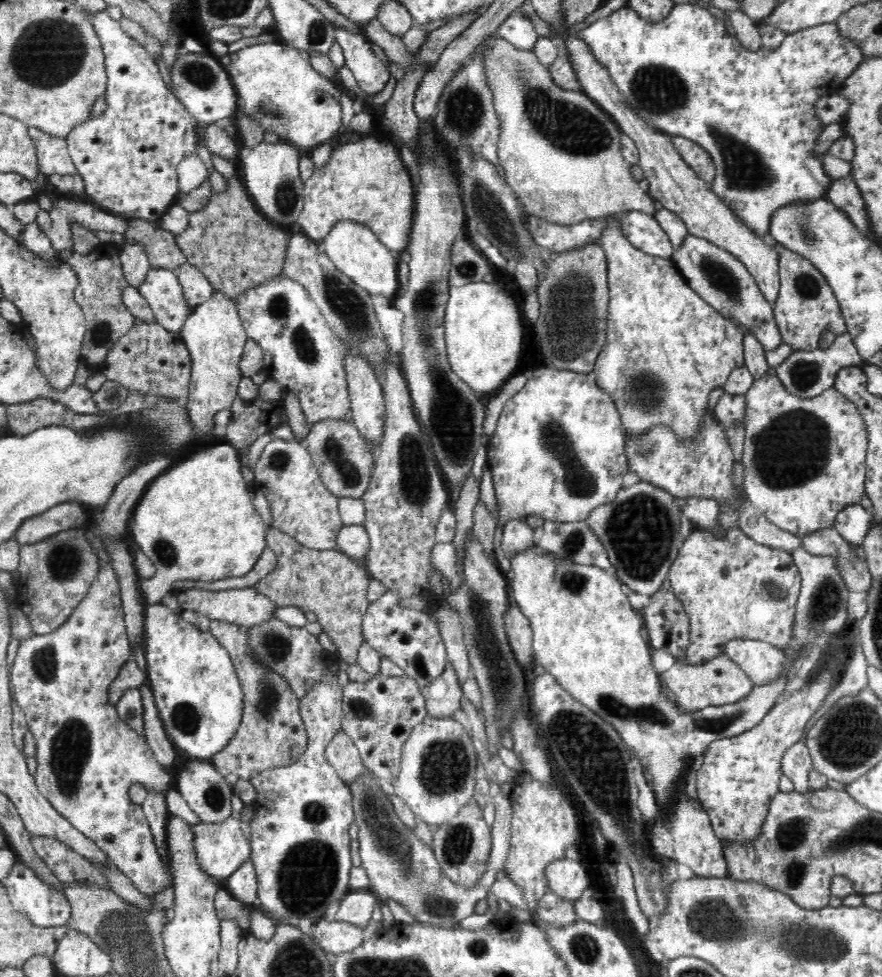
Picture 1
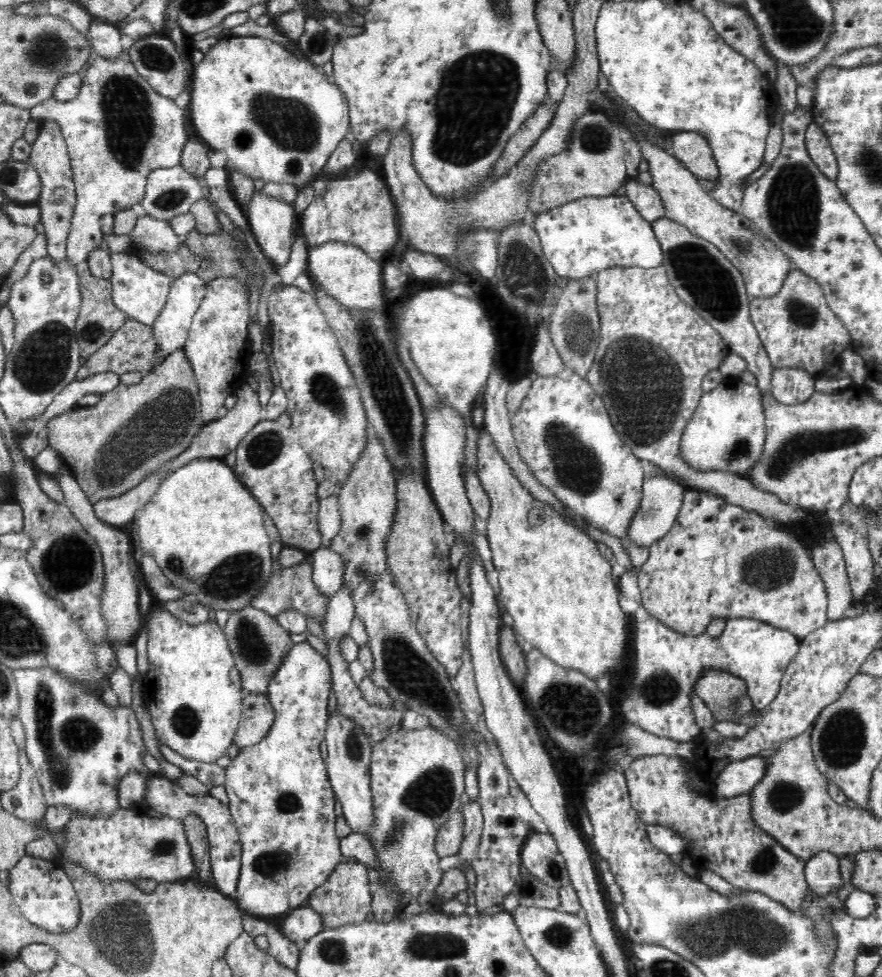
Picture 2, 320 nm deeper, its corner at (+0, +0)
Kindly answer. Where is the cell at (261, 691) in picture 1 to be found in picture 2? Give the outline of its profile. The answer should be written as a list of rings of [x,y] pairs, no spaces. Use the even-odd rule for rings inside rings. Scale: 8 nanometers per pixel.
[[[245,693],[242,718],[234,737],[234,743],[242,750],[260,742],[268,734],[274,720],[276,720],[276,715],[265,693]]]

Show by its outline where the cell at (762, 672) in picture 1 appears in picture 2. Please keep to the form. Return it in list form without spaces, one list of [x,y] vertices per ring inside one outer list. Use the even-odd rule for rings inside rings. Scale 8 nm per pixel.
[[[638,603],[638,609],[633,614],[634,633],[631,642],[631,653],[633,654],[629,670],[628,682],[622,684],[622,702],[620,712],[624,715],[626,722],[637,724],[646,732],[655,734],[659,737],[666,737],[675,741],[688,742],[696,741],[700,728],[695,723],[695,715],[692,711],[692,694],[695,692],[696,682],[707,671],[725,671],[733,676],[740,677],[746,682],[747,695],[750,697],[754,709],[758,712],[766,709],[776,698],[781,686],[784,672],[789,666],[789,662],[794,659],[800,650],[801,639],[794,634],[778,629],[764,621],[757,621],[752,618],[731,618],[725,622],[723,631],[713,638],[704,631],[701,635],[688,635],[680,631],[672,630],[652,617],[650,612],[644,608],[643,603]]]

